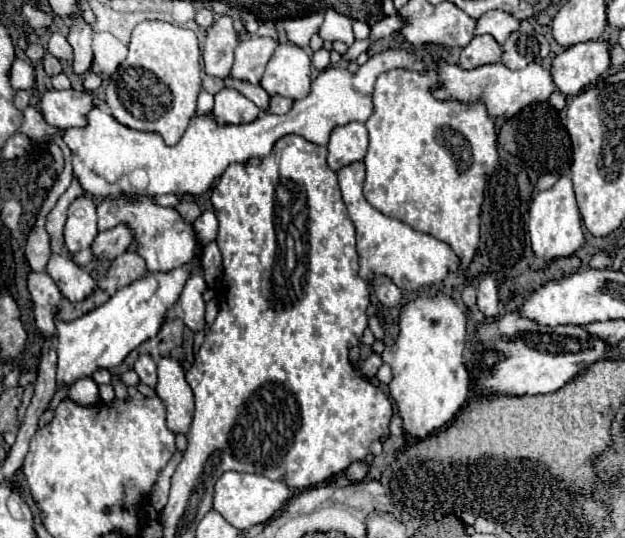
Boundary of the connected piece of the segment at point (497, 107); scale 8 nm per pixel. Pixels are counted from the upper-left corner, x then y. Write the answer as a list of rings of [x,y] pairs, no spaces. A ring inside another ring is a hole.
[[[438,61],[432,63],[438,69],[440,75],[440,83],[442,87],[436,91],[436,97],[440,99],[458,99],[462,103],[472,103],[482,99],[488,107],[490,117],[514,117],[516,113],[520,113],[524,107],[532,105],[532,103],[544,103],[548,101],[548,97],[556,91],[556,85],[552,81],[552,71],[542,67],[540,63],[532,63],[526,65],[520,71],[512,71],[508,67],[504,67],[502,63],[494,63],[494,65],[482,65],[476,69],[460,69],[458,65],[450,65],[446,61]]]

